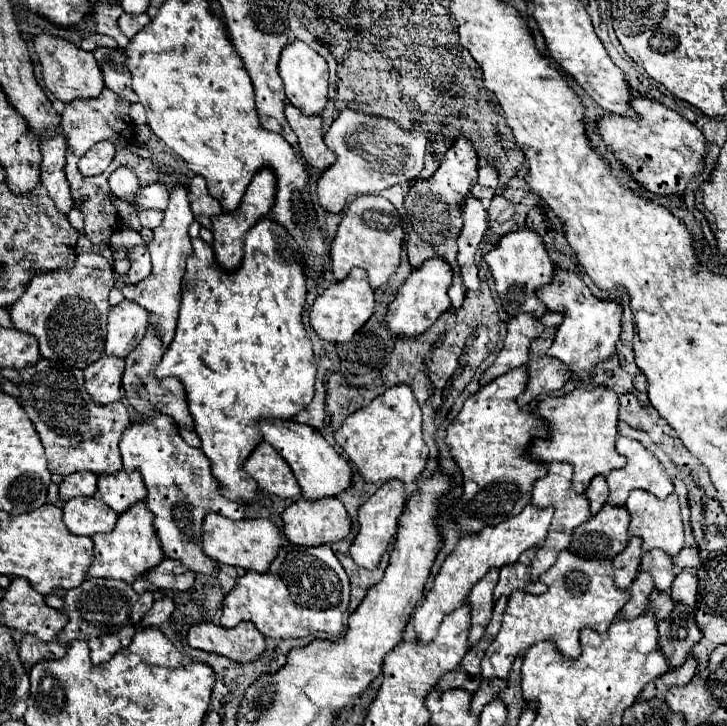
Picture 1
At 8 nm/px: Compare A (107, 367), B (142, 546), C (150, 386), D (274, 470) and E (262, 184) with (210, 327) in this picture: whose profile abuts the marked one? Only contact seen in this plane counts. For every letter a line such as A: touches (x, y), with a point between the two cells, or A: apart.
A: apart
B: apart
C: touches (179, 382)
D: touches (247, 472)
E: touches (243, 249)

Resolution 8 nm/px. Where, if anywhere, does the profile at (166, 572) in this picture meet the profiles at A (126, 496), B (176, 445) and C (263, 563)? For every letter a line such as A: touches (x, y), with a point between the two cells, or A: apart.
A: apart
B: touches (175, 560)
C: apart

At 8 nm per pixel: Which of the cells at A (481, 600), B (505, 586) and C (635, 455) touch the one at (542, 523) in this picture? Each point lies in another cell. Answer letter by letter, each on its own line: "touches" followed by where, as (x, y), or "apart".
A: touches (479, 580)
B: touches (518, 556)
C: apart

